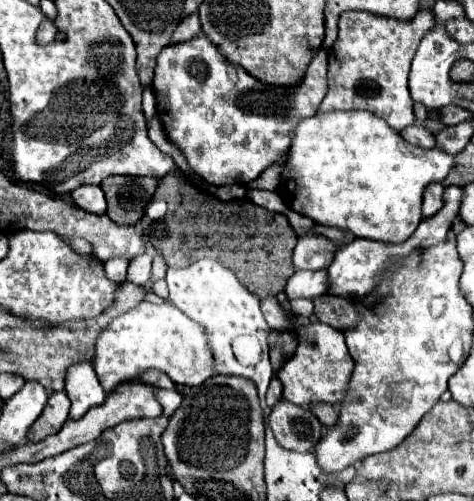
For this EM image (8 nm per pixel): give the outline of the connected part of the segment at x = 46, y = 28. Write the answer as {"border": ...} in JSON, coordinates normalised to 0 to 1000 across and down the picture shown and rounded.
{"border":[[[91,38],[91,46],[82,50],[82,62],[78,62],[78,82],[82,86],[103,86],[116,78],[116,66],[120,66],[120,54],[108,38]]]}

